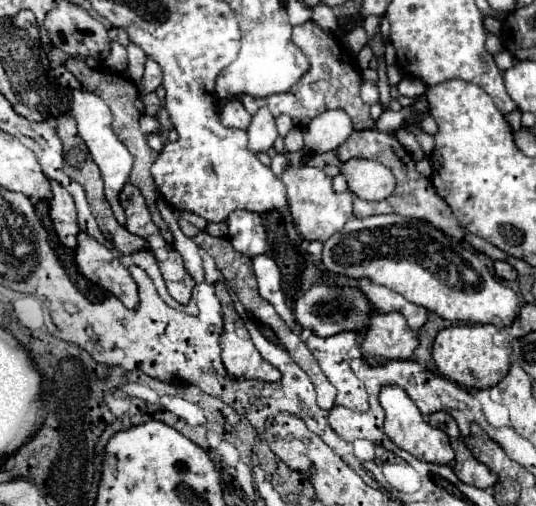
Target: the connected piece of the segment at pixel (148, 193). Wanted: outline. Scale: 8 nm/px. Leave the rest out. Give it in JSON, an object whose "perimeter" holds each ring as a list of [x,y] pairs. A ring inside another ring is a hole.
{"perimeter":[[[69,58],[69,60],[65,62],[65,68],[81,82],[81,86],[83,86],[87,92],[95,92],[95,94],[101,96],[101,98],[105,100],[105,104],[111,108],[111,112],[113,112],[113,124],[111,124],[111,126],[113,126],[113,132],[115,132],[115,136],[127,146],[127,150],[131,152],[131,156],[135,158],[133,170],[131,170],[131,174],[129,174],[129,182],[141,190],[141,194],[143,194],[143,198],[145,198],[145,204],[147,204],[147,208],[149,208],[149,214],[151,214],[153,224],[161,230],[163,238],[171,244],[171,242],[173,242],[173,236],[171,236],[167,224],[161,220],[159,212],[155,210],[157,188],[155,188],[155,182],[153,182],[153,178],[151,178],[149,168],[151,168],[151,164],[157,160],[157,152],[147,146],[145,136],[143,136],[143,132],[139,130],[139,116],[141,116],[141,114],[139,114],[139,110],[137,110],[135,104],[133,104],[135,98],[137,98],[137,86],[133,86],[133,82],[129,82],[129,80],[127,80],[125,76],[121,76],[121,74],[101,72],[101,70],[89,68],[83,58]]]}

